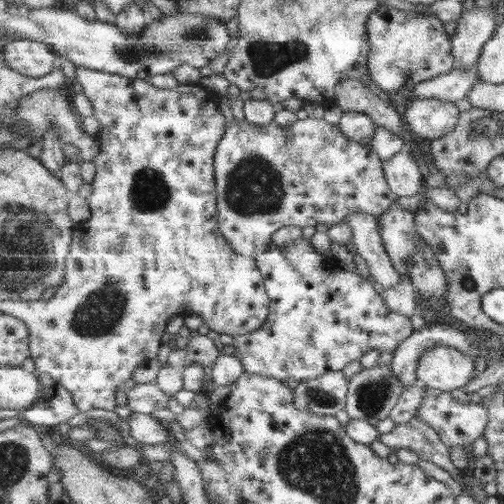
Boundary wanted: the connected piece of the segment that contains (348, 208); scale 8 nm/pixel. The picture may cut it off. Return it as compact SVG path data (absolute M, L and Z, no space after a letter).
M309 118L295 121L288 127L282 127L273 121L264 125L251 123L249 119L234 120L227 124L226 132L223 133L223 140L219 141L218 152L214 159L214 168L216 171L216 181L218 182L218 210L220 217L220 230L223 236L227 237L227 241L239 254L247 255L248 257L257 258L259 253L265 252L268 246L272 243L271 240L281 228L285 226L301 226L315 227L318 231L329 231L331 227L341 223L343 218L358 213L369 215L383 215L390 209L391 204L395 204L398 196L391 191L390 184L387 183L386 172L383 167L384 162L379 157L378 152L371 145L355 142L340 130L338 125L329 124L323 118Z

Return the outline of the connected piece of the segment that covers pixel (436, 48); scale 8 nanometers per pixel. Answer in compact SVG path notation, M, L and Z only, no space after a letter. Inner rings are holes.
M382 4L371 13L367 31L371 41L369 73L383 90L399 92L403 88L415 88L421 82L449 74L457 66L452 36L435 13L408 12Z

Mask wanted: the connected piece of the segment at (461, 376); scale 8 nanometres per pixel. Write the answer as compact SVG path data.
M435 346L423 352L416 375L428 388L451 392L469 385L475 372L475 357L450 346Z

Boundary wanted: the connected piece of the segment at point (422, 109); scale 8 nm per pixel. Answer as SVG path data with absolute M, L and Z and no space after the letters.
M417 97L408 105L403 120L414 134L431 141L453 132L459 124L459 116L461 110L455 103Z

